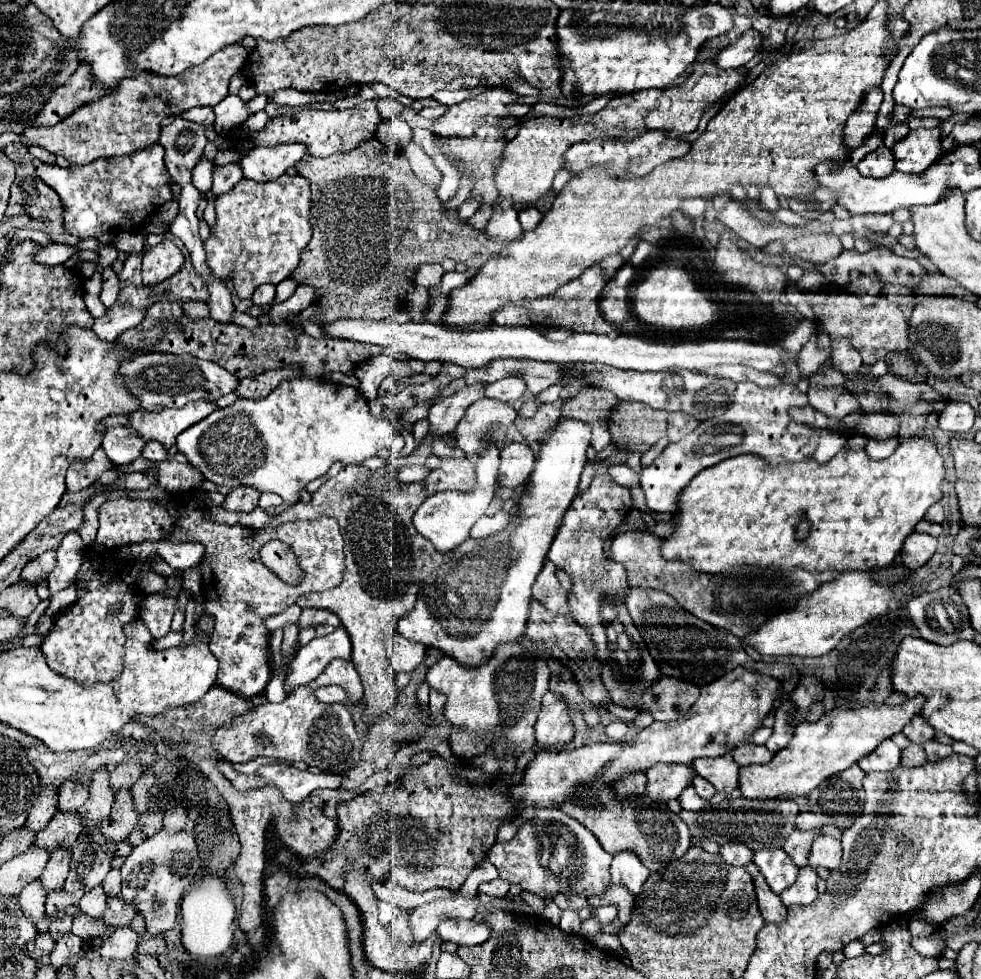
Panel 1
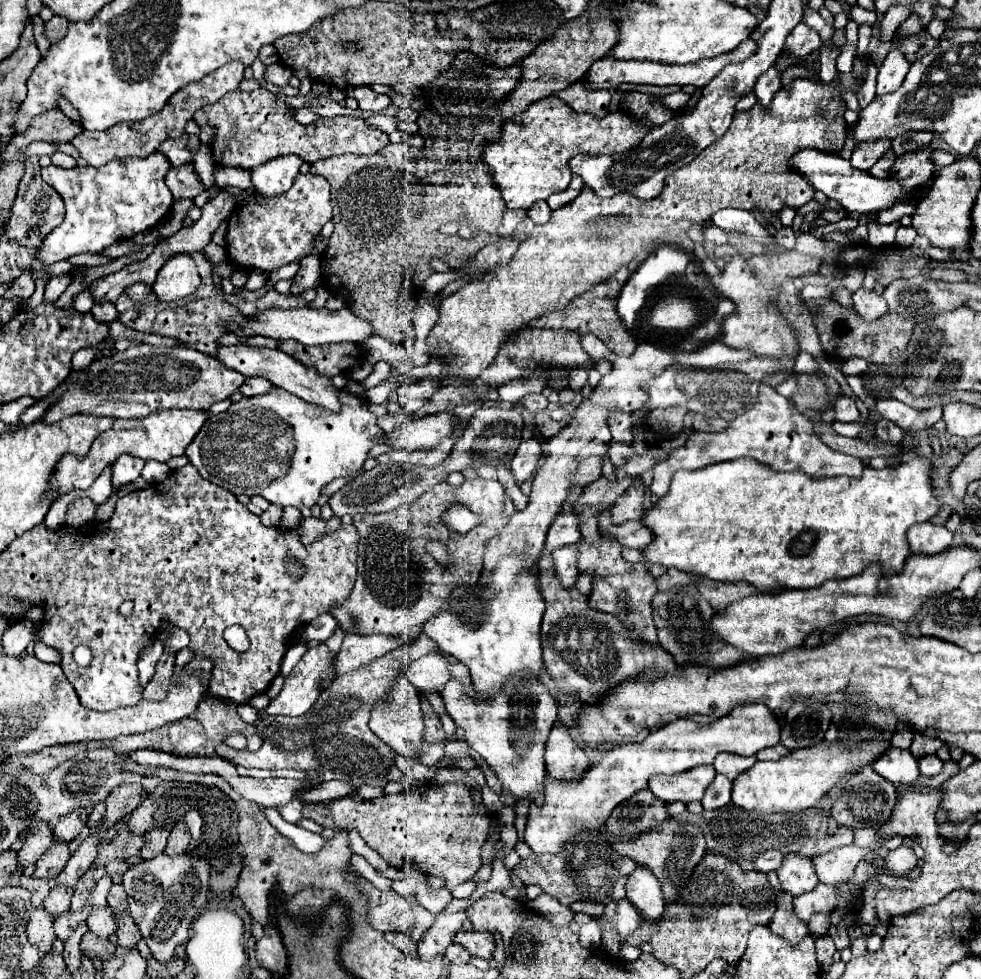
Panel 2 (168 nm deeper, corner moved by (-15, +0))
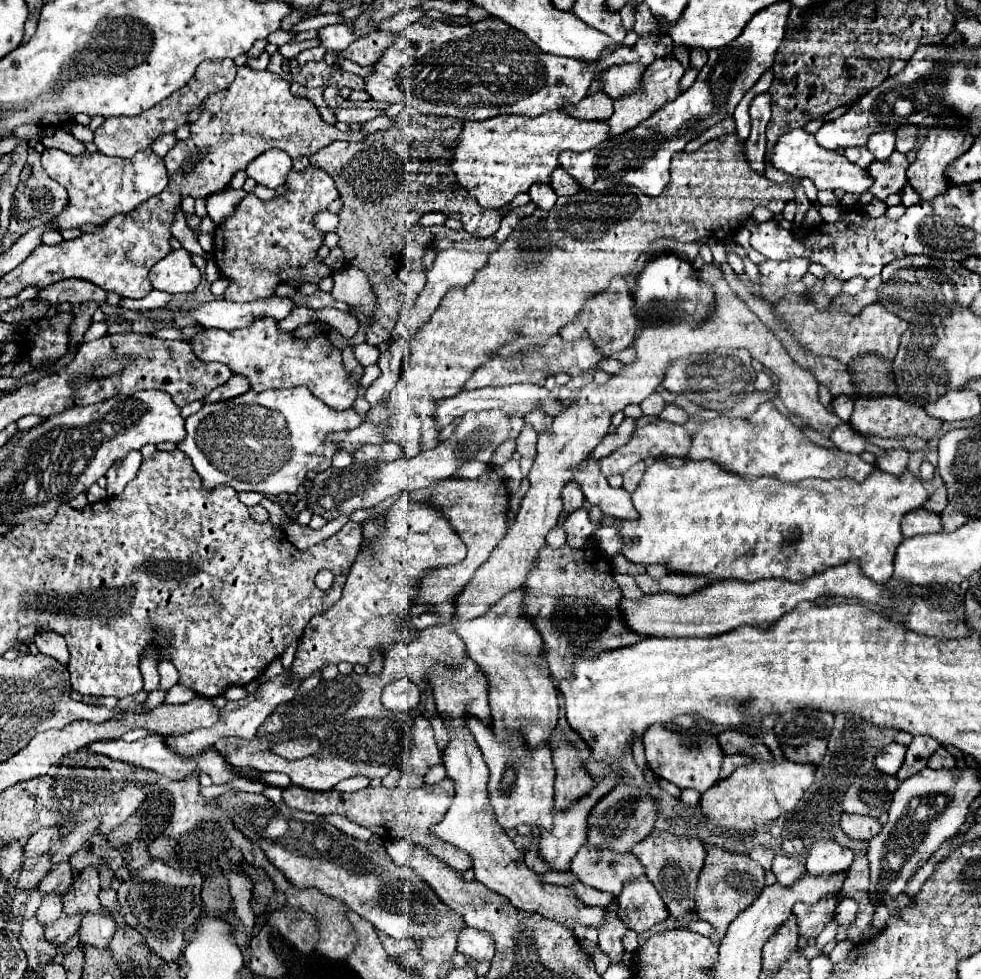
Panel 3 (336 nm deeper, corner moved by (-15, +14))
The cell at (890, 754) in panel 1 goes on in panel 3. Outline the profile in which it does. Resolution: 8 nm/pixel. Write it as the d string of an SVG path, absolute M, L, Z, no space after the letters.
M892 742L892 744L888 744L884 750L878 752L874 764L876 764L876 768L878 768L880 772L894 776L894 774L900 770L902 762L904 762L904 754L906 754L906 748L900 746L900 744L896 744L896 742Z

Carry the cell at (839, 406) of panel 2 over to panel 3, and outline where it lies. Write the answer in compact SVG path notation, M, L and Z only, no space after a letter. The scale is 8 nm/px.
M840 394L832 400L832 412L842 420L842 422L848 422L848 418L852 416L852 408L854 408L854 398L852 396L846 396L846 394Z

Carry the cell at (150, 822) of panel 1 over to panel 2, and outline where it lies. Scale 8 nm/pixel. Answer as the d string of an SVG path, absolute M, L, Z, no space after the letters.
M152 828L146 832L146 844L142 846L140 854L142 854L142 860L146 858L154 858L156 854L160 854L168 842L168 830L164 828Z

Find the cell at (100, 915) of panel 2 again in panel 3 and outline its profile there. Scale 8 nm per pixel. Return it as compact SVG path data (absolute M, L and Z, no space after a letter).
M98 910L94 914L86 914L82 918L82 926L80 926L80 944L78 948L84 950L86 946L94 946L94 948L108 948L112 936L116 932L116 922L110 916L110 912L106 910Z

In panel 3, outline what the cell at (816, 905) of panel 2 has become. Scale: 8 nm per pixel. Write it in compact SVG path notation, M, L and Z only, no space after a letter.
M830 896L830 898L822 898L820 902L808 906L798 902L794 906L794 916L798 920L798 930L800 936L804 938L816 938L832 920L834 916L834 908L836 908L836 900L838 896Z

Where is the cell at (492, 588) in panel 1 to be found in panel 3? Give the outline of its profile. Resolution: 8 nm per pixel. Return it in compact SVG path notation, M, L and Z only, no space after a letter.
M516 590L500 598L496 606L492 606L484 616L474 620L460 620L456 626L456 634L466 642L468 656L478 662L478 666L484 670L488 684L490 684L490 708L492 708L492 730L496 730L498 738L506 738L510 732L522 734L526 738L528 746L532 750L540 746L540 742L548 742L552 736L552 730L558 722L558 692L554 686L554 680L550 678L548 668L544 666L544 644L538 634L538 630L532 626L530 616L524 616L522 610L522 598L524 592Z

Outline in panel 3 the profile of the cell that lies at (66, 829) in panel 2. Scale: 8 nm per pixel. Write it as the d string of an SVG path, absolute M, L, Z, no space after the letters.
M40 828L24 844L24 856L40 856L40 854L48 852L48 848L52 846L52 840L58 840L58 836L60 836L58 828L54 828L54 830L52 828Z

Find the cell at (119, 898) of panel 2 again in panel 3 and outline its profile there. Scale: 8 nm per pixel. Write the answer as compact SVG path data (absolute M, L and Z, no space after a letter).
M108 888L108 890L100 890L98 898L100 898L102 908L106 908L108 912L114 914L114 912L120 910L120 904L118 904L118 898L116 898L116 892L114 892L112 888Z

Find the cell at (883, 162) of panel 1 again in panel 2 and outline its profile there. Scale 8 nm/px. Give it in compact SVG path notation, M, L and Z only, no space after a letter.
M892 150L886 152L886 154L884 154L884 156L870 168L870 174L872 174L872 176L878 176L878 178L888 178L894 160L896 160L896 154L894 154Z

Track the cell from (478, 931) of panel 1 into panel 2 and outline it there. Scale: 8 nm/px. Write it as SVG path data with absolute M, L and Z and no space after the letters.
M470 930L470 932L458 932L454 936L454 942L468 948L472 956L478 956L478 958L492 958L492 950L494 950L494 936L490 932L476 932L476 930Z

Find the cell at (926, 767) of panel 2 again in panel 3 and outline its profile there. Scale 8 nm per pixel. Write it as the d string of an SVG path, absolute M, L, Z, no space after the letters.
M938 748L936 754L928 760L928 768L932 768L932 770L940 770L940 768L950 770L954 766L956 766L956 760L954 760L954 756L946 748Z

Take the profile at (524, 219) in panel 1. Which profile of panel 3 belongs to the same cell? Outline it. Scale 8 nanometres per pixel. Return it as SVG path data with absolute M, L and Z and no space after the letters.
M534 184L528 194L530 194L532 202L542 210L550 210L556 204L556 198L558 198L556 192L548 184Z

